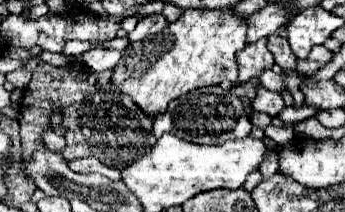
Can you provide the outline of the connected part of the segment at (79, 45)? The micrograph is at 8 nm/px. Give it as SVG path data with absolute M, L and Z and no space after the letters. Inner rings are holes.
M66 42L60 54L64 54L64 56L74 56L74 54L86 52L86 50L90 50L90 48L94 48L94 46L88 44L88 42Z

